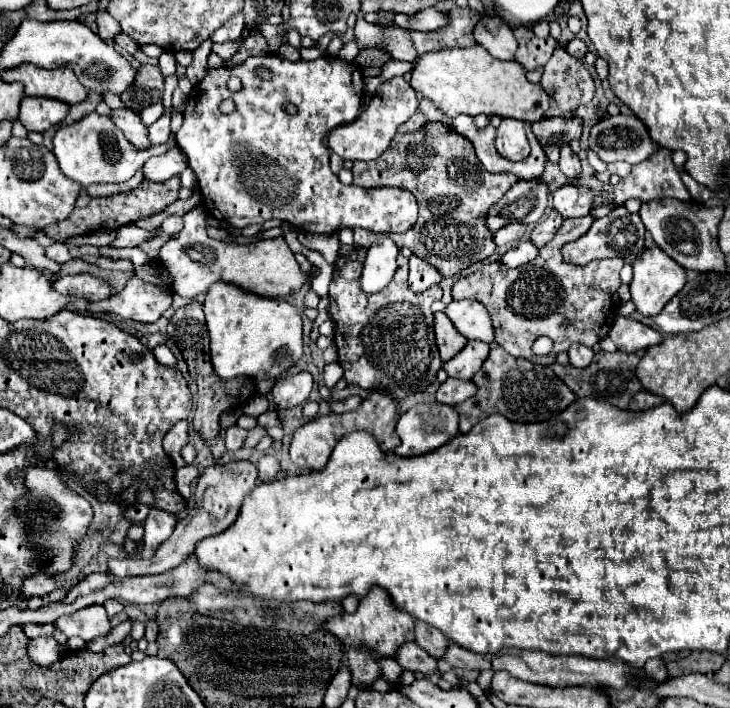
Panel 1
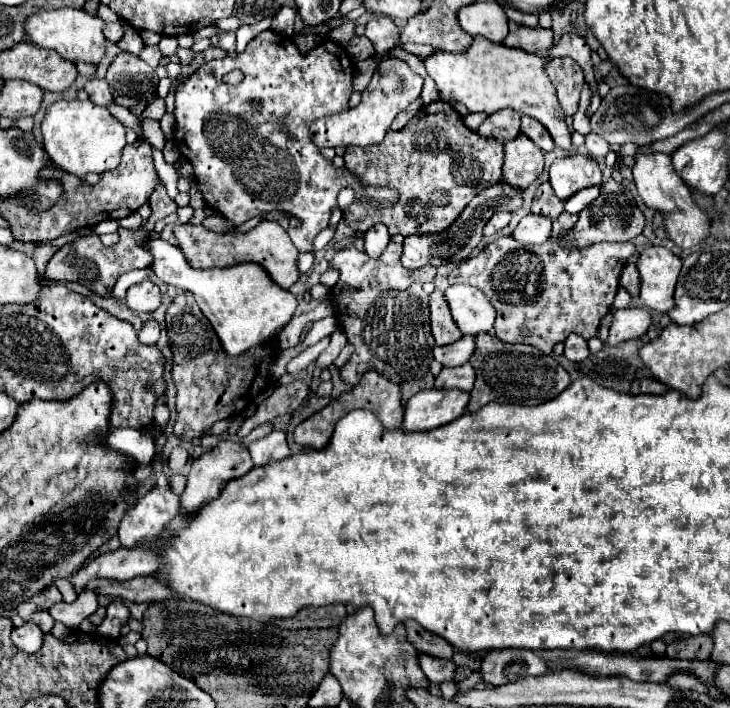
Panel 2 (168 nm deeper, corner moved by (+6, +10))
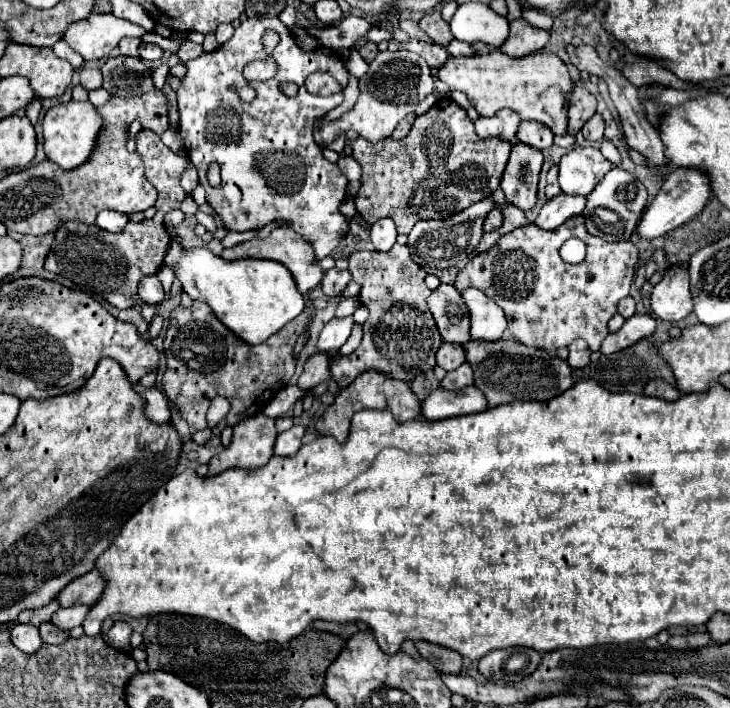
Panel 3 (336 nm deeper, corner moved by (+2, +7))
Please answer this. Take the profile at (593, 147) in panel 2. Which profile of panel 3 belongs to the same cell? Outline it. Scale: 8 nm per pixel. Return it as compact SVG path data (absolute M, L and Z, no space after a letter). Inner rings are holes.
M595 113L581 129L583 137L587 141L601 141L603 139L603 117L599 113Z

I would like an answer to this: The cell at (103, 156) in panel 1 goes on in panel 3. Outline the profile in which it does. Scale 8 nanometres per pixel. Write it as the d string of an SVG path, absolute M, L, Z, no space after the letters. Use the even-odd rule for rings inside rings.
M67 101L51 107L43 117L43 147L47 159L57 163L61 169L81 167L93 157L95 147L99 145L101 131L103 131L103 117L89 101L85 103Z

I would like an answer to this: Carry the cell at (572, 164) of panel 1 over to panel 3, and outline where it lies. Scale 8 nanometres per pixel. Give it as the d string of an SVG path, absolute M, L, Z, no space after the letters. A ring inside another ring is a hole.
M491 49L473 57L449 57L437 71L437 79L447 83L453 91L461 91L473 103L481 117L493 117L499 109L513 109L521 119L539 121L555 135L567 133L567 99L573 81L565 63L551 53L531 53L519 59Z

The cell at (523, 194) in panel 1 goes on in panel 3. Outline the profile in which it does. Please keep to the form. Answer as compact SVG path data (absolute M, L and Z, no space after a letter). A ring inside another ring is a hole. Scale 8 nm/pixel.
M483 199L465 211L459 211L447 219L437 219L437 221L419 221L409 233L409 251L411 259L419 263L423 269L451 269L455 265L463 265L475 255L475 247L479 245L483 237L483 221L497 207L495 199Z

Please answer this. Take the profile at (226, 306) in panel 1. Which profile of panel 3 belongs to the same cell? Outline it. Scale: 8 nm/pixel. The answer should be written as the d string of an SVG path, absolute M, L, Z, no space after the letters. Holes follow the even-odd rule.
M173 241L163 263L173 269L175 277L183 285L183 291L191 299L207 303L215 317L249 345L265 343L273 333L303 313L303 295L297 291L291 273L281 263L261 259L223 261L207 247L173 249Z

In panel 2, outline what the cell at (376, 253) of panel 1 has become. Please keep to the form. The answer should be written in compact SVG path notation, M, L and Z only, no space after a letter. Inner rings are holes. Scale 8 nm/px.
M373 224L373 226L365 232L363 240L365 240L365 252L367 252L369 256L373 256L373 258L381 256L381 252L383 252L385 246L389 244L387 226L385 226L385 224Z

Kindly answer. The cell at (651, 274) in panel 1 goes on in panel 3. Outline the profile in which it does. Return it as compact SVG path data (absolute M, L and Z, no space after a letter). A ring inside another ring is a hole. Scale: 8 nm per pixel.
M669 265L663 279L653 287L651 311L663 321L681 321L693 311L689 273L681 265Z

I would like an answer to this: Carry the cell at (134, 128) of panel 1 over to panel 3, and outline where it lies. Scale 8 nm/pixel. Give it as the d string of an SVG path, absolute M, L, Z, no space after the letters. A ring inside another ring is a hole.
M81 69L81 85L83 85L87 91L101 89L101 85L103 85L101 71L99 71L99 69Z

